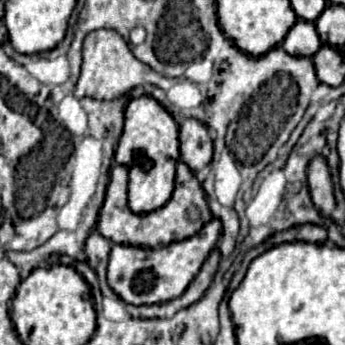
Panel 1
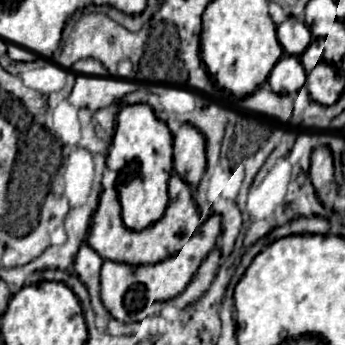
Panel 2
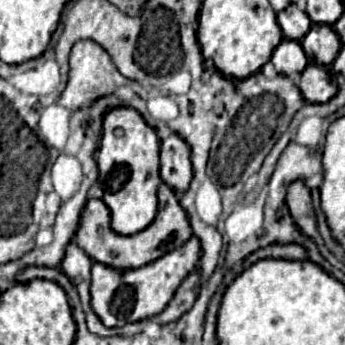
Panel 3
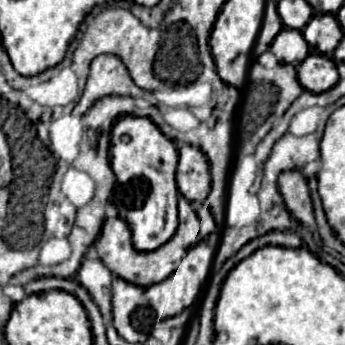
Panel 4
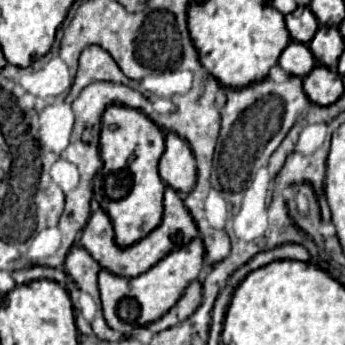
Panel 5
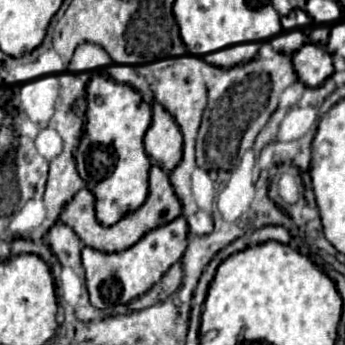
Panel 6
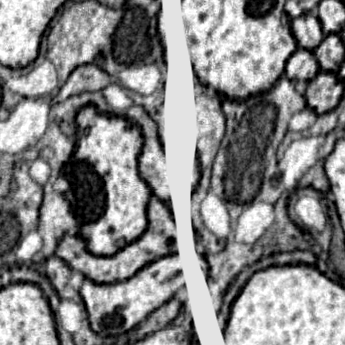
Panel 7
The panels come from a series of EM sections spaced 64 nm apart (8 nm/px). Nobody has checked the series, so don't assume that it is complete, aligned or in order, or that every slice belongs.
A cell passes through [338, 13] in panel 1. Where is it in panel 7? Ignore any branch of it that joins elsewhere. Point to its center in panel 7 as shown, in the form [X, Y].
[331, 53]

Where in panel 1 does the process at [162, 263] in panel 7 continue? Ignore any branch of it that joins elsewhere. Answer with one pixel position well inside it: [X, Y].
[142, 276]

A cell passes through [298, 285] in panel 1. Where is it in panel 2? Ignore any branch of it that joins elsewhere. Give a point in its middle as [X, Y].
[308, 305]

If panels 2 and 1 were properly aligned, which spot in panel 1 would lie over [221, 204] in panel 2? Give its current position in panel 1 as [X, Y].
[216, 212]

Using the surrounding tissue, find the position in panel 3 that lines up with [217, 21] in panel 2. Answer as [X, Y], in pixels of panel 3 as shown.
[217, 4]

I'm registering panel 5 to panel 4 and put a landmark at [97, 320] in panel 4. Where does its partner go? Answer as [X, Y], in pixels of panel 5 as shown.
[86, 308]

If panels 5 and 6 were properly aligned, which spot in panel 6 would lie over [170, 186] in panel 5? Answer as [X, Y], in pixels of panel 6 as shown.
[158, 160]

